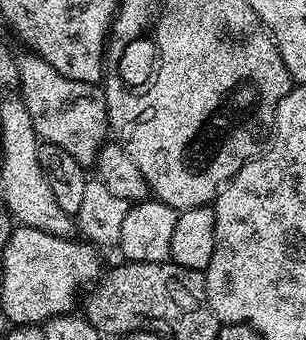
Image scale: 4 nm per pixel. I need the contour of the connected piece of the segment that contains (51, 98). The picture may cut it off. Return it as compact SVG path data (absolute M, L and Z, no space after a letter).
M24 53L16 55L19 72L17 86L38 139L49 142L55 148L63 148L63 152L67 152L67 156L74 158L79 165L92 167L111 134L104 89L91 82L71 80L38 54Z

